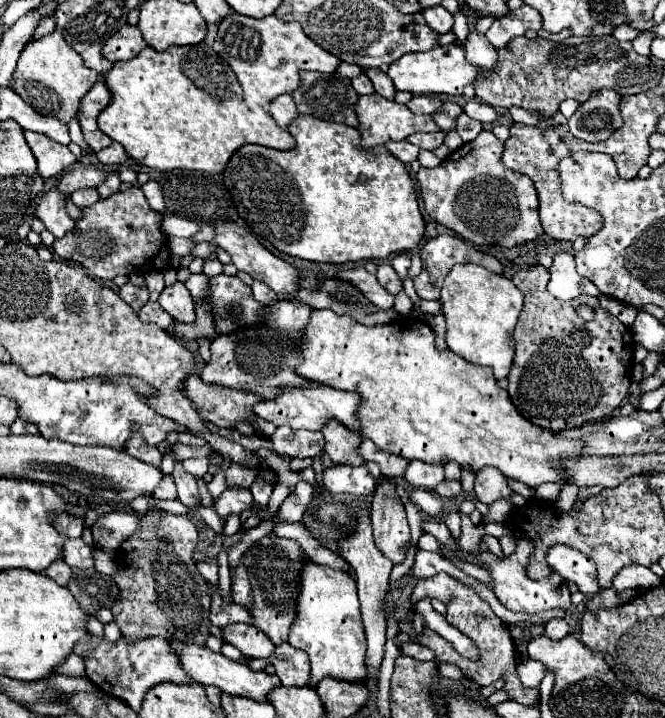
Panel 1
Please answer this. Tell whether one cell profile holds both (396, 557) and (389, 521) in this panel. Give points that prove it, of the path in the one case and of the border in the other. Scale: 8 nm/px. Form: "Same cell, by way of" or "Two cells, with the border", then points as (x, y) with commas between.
Same cell, by way of (395, 528)

